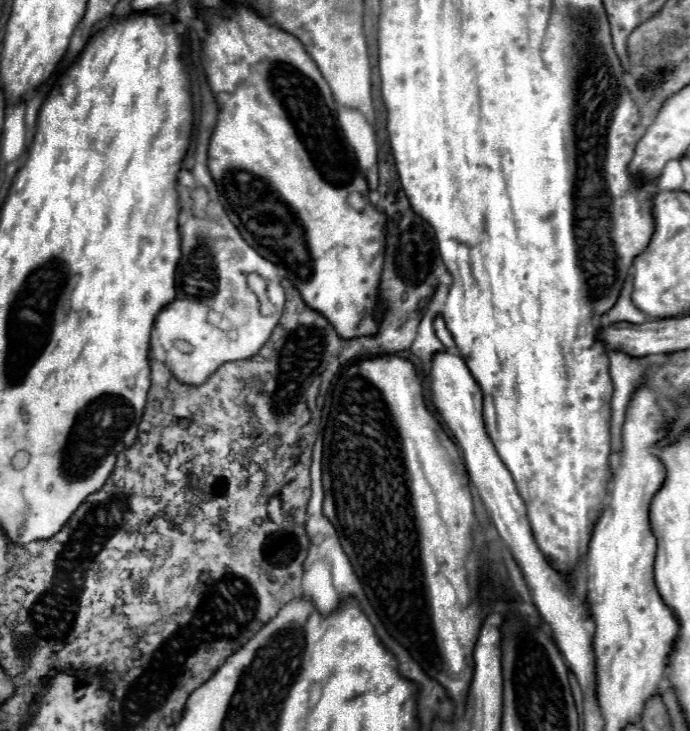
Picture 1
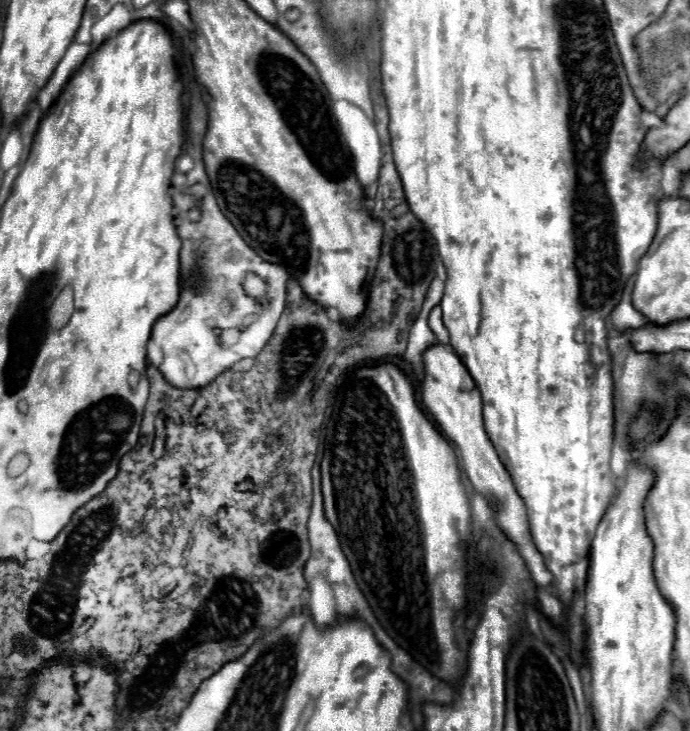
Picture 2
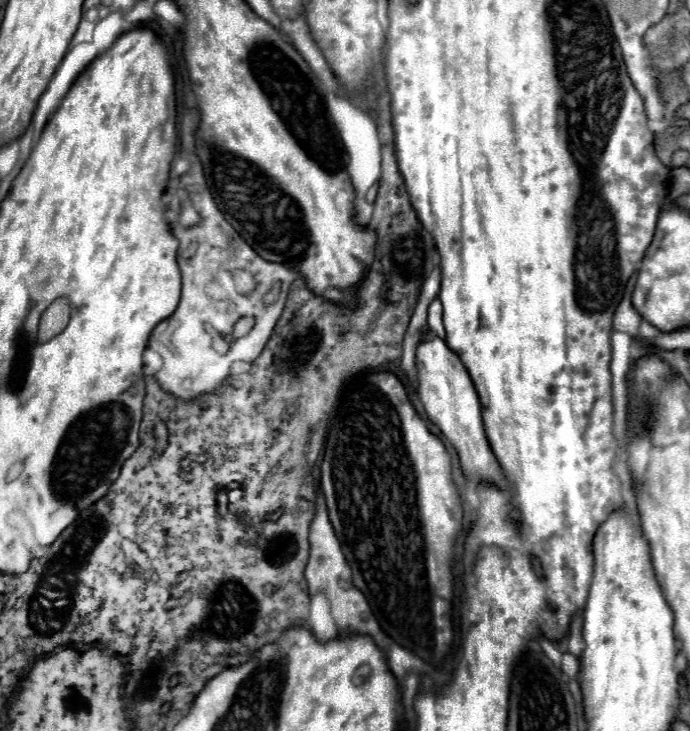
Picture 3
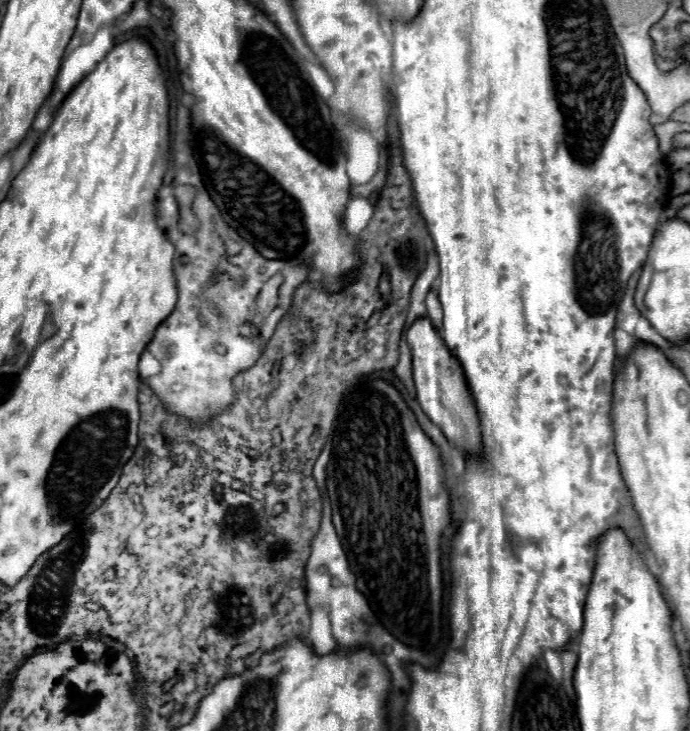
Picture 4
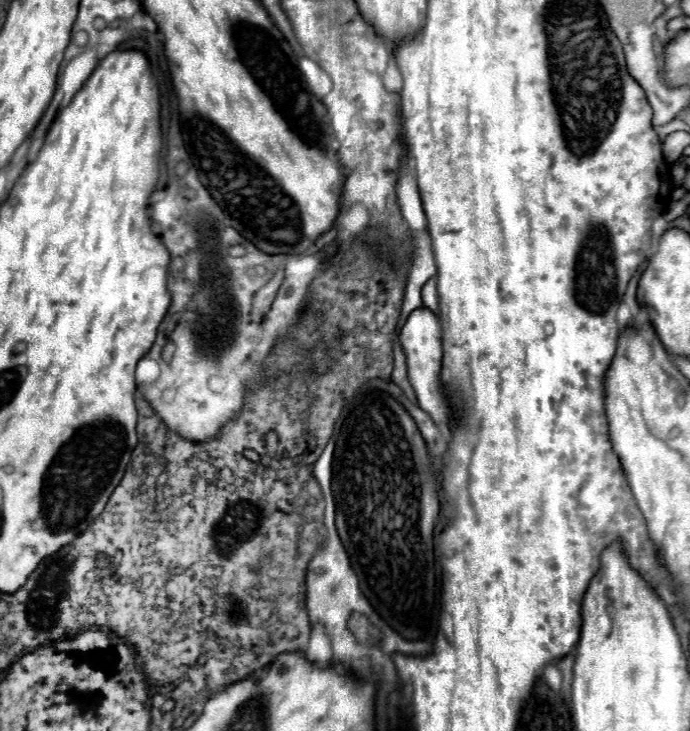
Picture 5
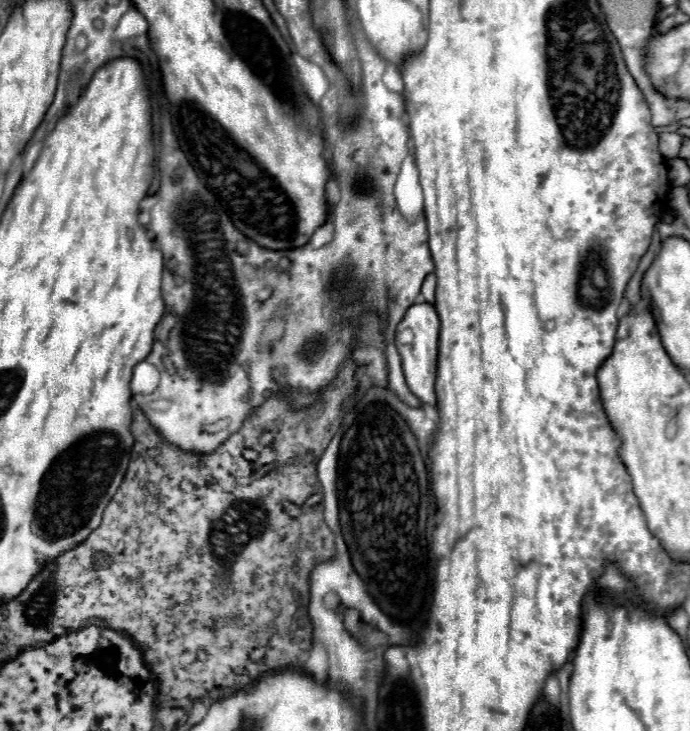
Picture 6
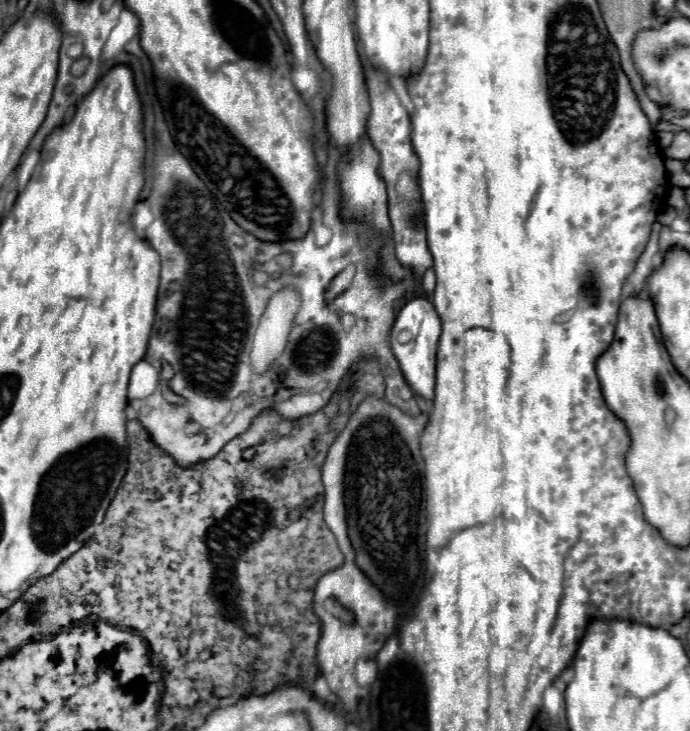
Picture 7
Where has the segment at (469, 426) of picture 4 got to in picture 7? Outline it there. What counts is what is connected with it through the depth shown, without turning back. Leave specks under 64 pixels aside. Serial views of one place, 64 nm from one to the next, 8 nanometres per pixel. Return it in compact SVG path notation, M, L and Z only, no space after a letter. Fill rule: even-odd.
M412 298L408 300L398 316L396 316L396 324L392 326L390 332L390 344L392 344L392 352L400 364L400 370L408 382L408 386L426 398L434 398L434 372L436 372L436 346L438 346L438 338L440 338L440 318L434 310L434 306L426 300L426 298ZM406 332L410 334L408 342L400 342L398 336Z

